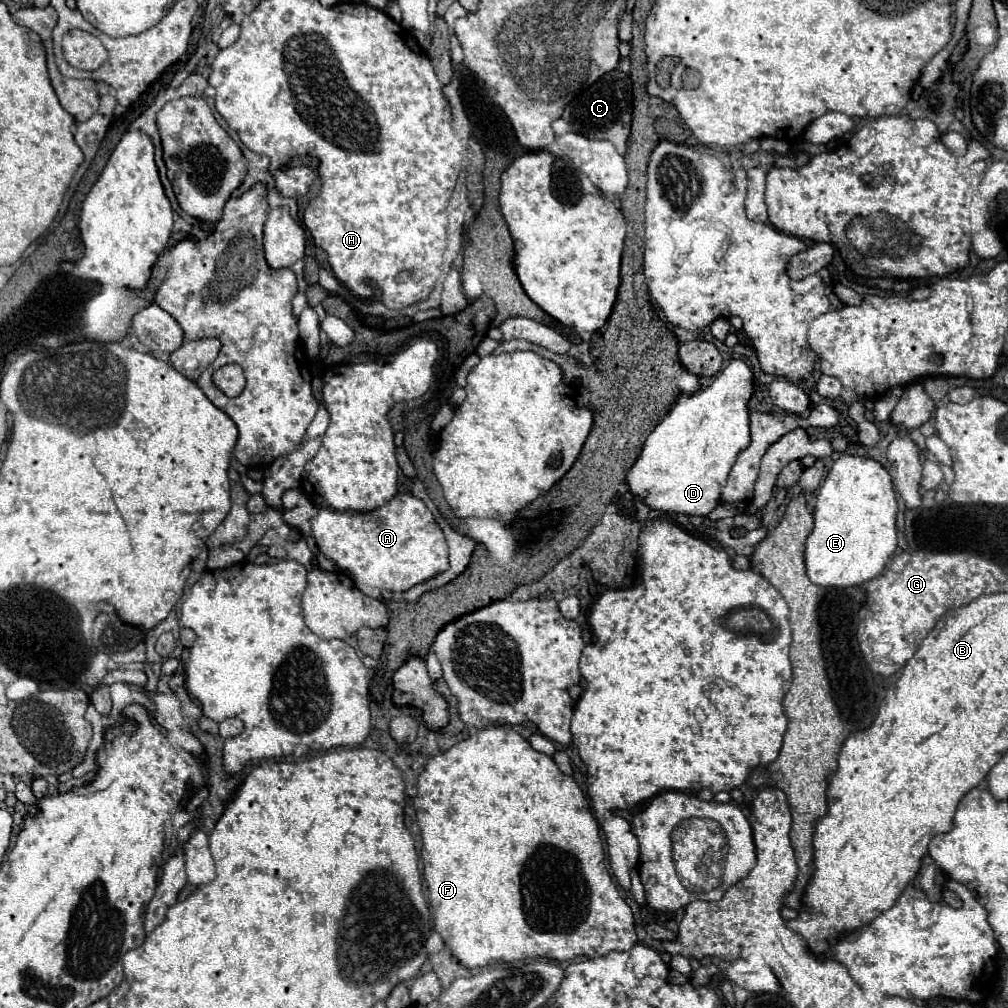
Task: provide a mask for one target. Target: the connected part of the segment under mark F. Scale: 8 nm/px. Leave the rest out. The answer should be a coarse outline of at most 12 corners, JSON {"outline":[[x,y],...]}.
{"outline":[[509,727],[429,759],[427,961],[629,951],[583,791]]}

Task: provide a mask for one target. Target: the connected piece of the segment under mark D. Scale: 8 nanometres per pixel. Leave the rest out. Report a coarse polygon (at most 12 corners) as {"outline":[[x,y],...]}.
{"outline":[[753,373],[681,397],[627,473],[665,513],[709,515],[749,445]]}

